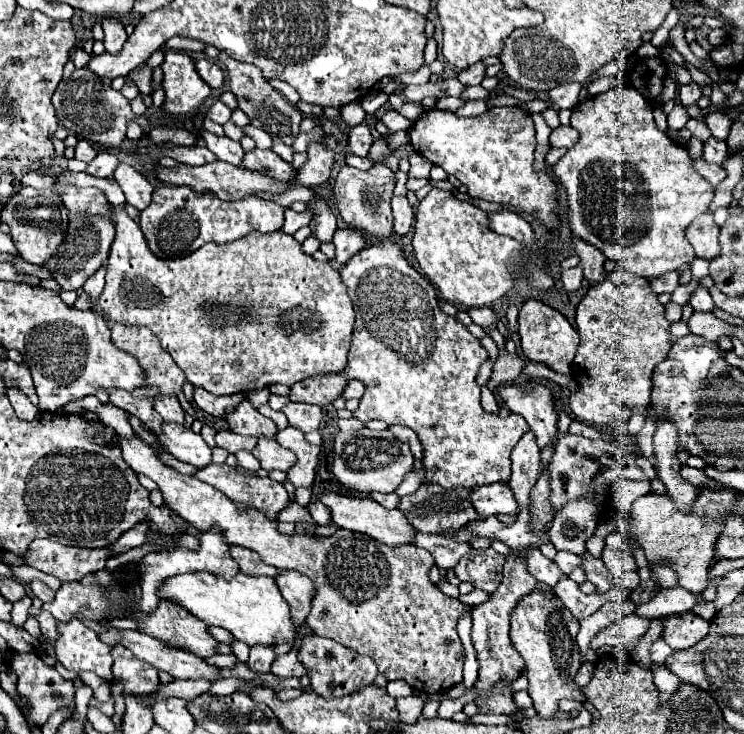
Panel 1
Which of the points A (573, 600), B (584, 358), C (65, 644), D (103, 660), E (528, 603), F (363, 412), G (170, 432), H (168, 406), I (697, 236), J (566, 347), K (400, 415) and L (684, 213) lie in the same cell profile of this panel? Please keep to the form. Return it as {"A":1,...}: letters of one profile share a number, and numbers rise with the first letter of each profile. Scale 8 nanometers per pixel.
{"A":1,"B":2,"C":3,"D":3,"E":4,"F":5,"G":6,"H":7,"I":8,"J":9,"K":5,"L":10}

